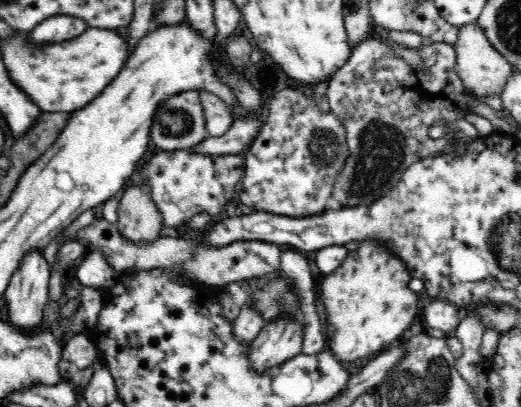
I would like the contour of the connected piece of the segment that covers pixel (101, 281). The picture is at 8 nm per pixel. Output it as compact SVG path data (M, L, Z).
M91 246L88 253L84 256L78 268L76 276L82 287L102 287L106 292L108 286L113 285L115 270L102 255L102 253Z

